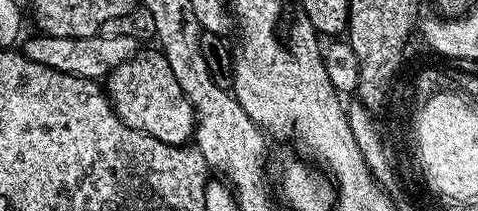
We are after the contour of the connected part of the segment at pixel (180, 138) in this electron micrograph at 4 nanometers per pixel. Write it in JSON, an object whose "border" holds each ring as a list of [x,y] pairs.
{"border":[[[156,49],[144,50],[116,66],[104,79],[103,89],[123,124],[155,136],[155,140],[168,146],[184,146],[195,134],[191,104],[183,88],[179,88],[179,80],[175,80],[175,72],[171,72],[171,64],[167,64],[164,54]]]}

